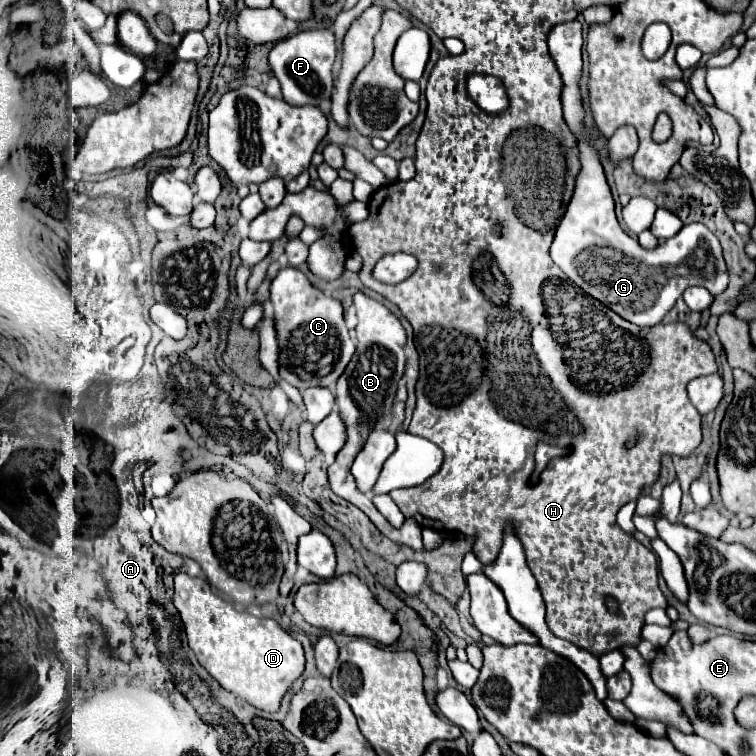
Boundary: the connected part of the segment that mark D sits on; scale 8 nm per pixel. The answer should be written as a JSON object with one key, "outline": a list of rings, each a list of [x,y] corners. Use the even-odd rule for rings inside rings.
{"outline":[[[184,572],[176,574],[176,578],[174,578],[174,606],[184,624],[188,646],[196,654],[198,662],[206,668],[206,672],[214,680],[218,680],[218,684],[224,690],[240,696],[248,704],[252,704],[264,712],[276,712],[284,692],[304,672],[306,658],[304,658],[302,644],[296,638],[292,638],[288,632],[284,632],[276,620],[256,618],[256,616],[248,614],[246,610],[238,610],[234,604],[220,598],[204,578],[192,578]]]}

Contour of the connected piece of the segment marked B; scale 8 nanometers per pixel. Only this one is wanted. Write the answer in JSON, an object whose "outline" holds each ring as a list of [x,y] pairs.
{"outline":[[[356,292],[354,294],[354,308],[356,308],[356,318],[358,318],[358,326],[356,326],[356,352],[346,368],[346,372],[340,376],[338,380],[338,410],[340,410],[340,418],[346,424],[346,444],[344,448],[336,454],[336,460],[328,466],[328,478],[330,478],[330,488],[334,494],[342,496],[344,500],[348,500],[350,504],[358,506],[374,524],[376,528],[388,536],[390,540],[396,540],[398,544],[410,546],[414,550],[422,550],[422,526],[416,524],[416,520],[406,518],[402,528],[394,528],[372,504],[372,500],[366,494],[360,494],[356,488],[356,482],[352,480],[350,474],[350,466],[356,458],[356,454],[362,450],[362,446],[366,444],[368,434],[374,430],[374,426],[384,418],[390,416],[392,412],[392,400],[396,394],[396,386],[400,382],[400,378],[404,376],[406,370],[406,358],[404,358],[404,344],[406,344],[406,330],[400,324],[400,320],[380,302],[372,300],[370,296],[366,296],[364,292]]]}

